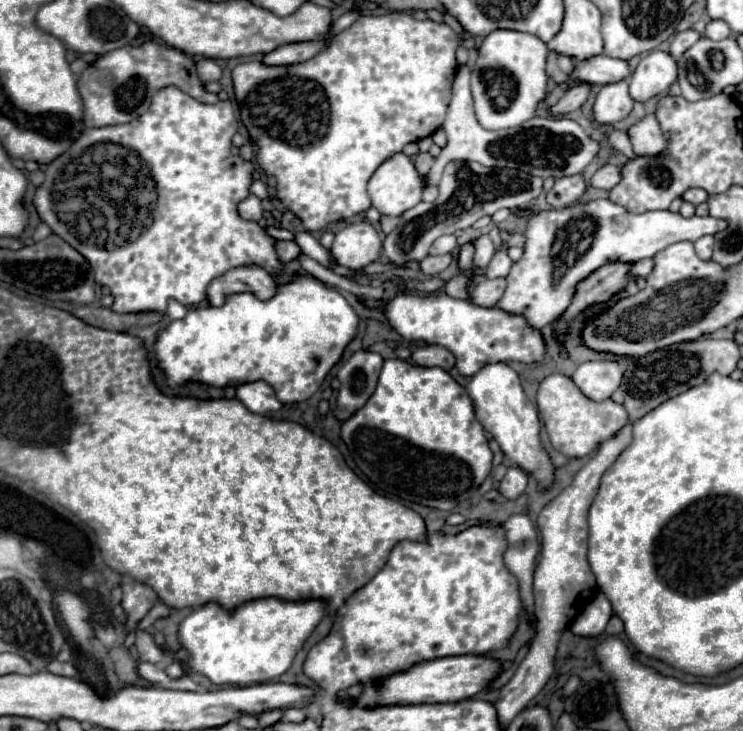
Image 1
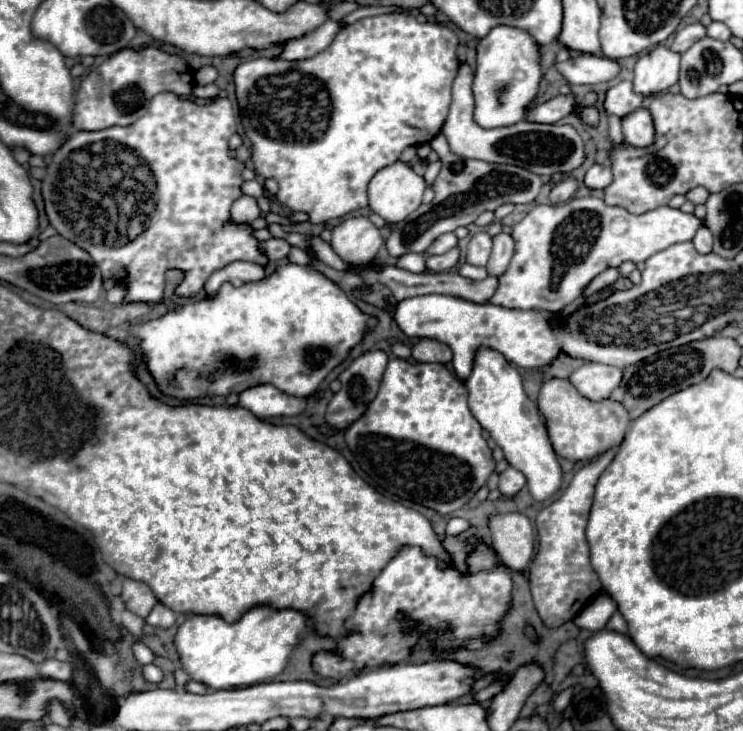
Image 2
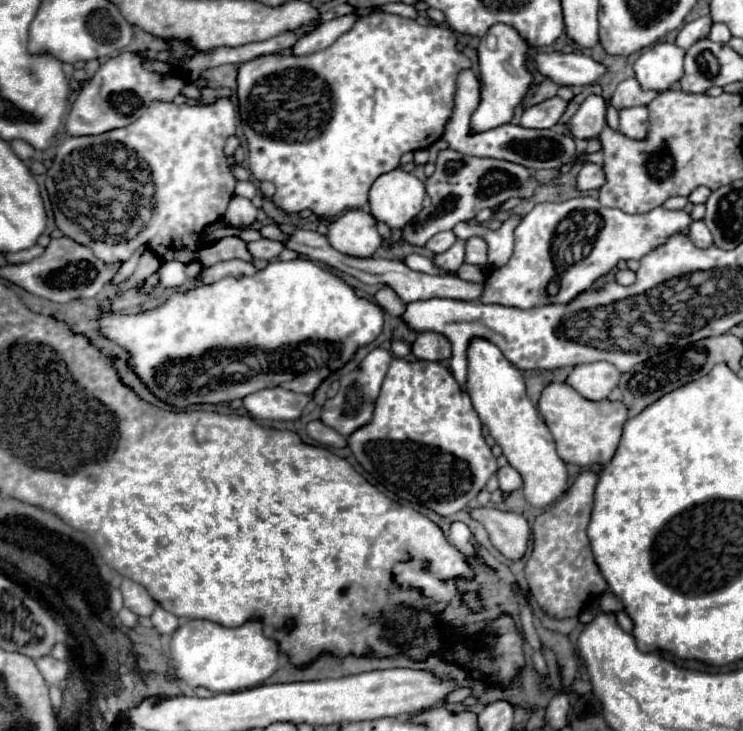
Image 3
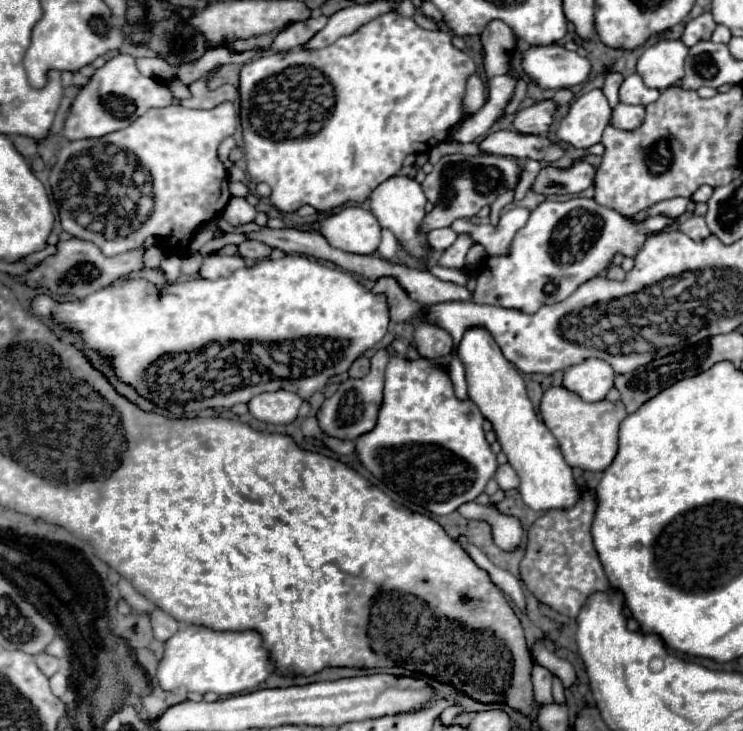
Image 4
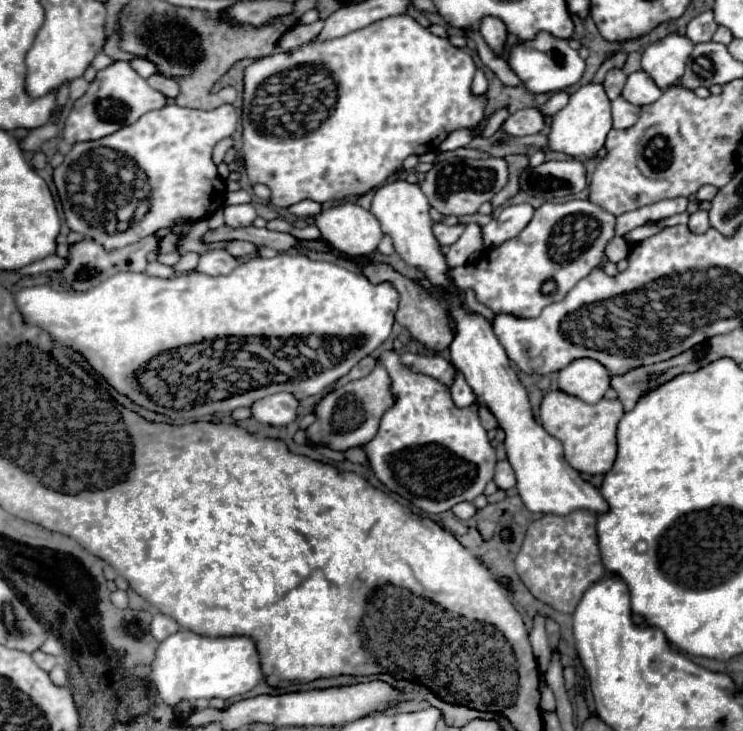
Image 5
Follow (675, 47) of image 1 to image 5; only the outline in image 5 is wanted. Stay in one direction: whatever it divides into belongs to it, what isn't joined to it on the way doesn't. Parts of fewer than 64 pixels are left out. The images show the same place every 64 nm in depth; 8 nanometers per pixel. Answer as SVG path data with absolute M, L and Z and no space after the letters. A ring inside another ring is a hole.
M708 10L708 12L702 12L700 16L696 16L696 18L688 24L686 36L688 36L694 44L708 42L708 40L712 40L716 28L718 28L718 24L716 24L716 20L714 20L714 14Z

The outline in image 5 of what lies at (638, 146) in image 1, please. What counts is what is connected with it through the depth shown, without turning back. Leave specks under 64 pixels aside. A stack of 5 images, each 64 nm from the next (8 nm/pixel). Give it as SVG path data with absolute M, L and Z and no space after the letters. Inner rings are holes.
M618 96L616 100L612 100L612 118L614 118L614 128L630 128L632 124L636 124L640 114L640 108L630 104L628 100L624 100L622 96Z

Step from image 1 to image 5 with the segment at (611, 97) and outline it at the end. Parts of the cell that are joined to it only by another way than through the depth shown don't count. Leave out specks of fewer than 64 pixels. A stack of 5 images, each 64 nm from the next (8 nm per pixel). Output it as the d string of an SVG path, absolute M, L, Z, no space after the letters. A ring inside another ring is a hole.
M638 70L628 76L622 96L636 106L646 106L646 104L656 102L662 96L662 90L656 86L650 74L646 74L644 70Z

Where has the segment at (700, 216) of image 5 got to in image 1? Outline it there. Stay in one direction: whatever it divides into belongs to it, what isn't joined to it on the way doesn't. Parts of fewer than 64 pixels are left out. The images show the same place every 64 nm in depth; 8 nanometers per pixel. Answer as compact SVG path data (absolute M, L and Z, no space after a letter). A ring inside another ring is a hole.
M700 236L700 238L694 242L696 254L698 254L702 260L710 260L710 258L712 258L712 246L714 246L714 236Z

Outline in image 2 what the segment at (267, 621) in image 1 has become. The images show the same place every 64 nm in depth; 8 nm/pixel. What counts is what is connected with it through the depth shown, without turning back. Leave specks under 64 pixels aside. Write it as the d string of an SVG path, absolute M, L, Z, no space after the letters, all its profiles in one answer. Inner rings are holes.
M252 608L248 610L240 622L228 624L218 616L188 616L186 622L178 628L174 636L174 646L180 656L182 670L188 674L190 680L202 682L214 690L232 690L232 688L246 688L254 684L262 684L272 680L280 674L288 662L288 654L296 648L300 638L306 632L306 616L296 610L268 610L268 608Z

